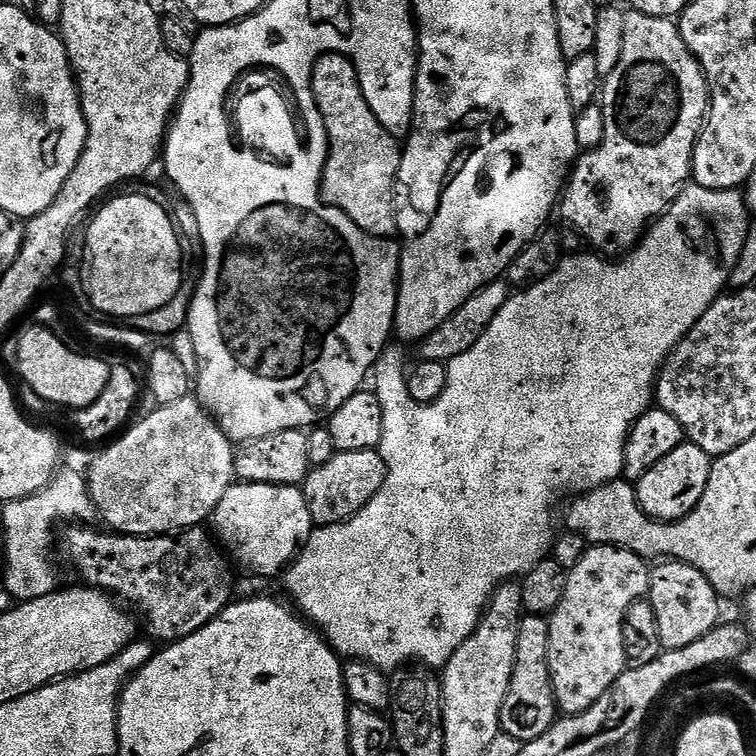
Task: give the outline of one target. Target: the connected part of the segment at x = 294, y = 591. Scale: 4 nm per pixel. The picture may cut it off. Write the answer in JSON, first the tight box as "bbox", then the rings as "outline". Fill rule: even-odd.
{"bbox":[282,182,750,674],"outline":[[[692,182],[681,188],[678,199],[657,220],[652,221],[640,237],[640,243],[615,262],[600,254],[565,255],[546,279],[509,295],[506,306],[498,310],[494,322],[486,326],[478,342],[474,342],[466,354],[458,354],[458,358],[447,361],[448,385],[432,404],[416,404],[414,398],[410,398],[405,365],[398,365],[395,360],[385,356],[376,360],[374,391],[382,406],[384,431],[378,451],[386,466],[382,490],[378,490],[367,506],[343,524],[317,527],[282,576],[282,581],[292,595],[291,603],[298,609],[299,615],[328,641],[337,656],[348,662],[369,664],[385,674],[391,674],[409,662],[419,662],[433,670],[443,669],[450,662],[454,650],[458,650],[458,646],[462,646],[462,642],[474,634],[496,589],[502,584],[523,578],[549,555],[554,539],[552,503],[563,492],[569,492],[569,497],[575,498],[623,477],[624,447],[632,423],[653,407],[656,378],[664,365],[664,359],[675,350],[694,322],[698,322],[698,318],[702,318],[702,314],[706,314],[710,305],[725,291],[734,262],[748,236],[748,219],[750,213],[746,200],[739,191],[710,190]]]}

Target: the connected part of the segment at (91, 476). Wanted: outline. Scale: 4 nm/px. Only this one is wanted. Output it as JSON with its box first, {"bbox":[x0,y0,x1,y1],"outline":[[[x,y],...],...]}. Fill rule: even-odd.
{"bbox":[86,394,236,536],"outline":[[[189,394],[182,397],[178,402],[161,404],[153,407],[153,409],[153,412],[150,413],[149,416],[142,417],[140,421],[137,419],[135,423],[127,429],[127,431],[123,434],[117,435],[111,443],[104,446],[109,446],[109,448],[101,447],[99,449],[101,452],[93,458],[92,465],[89,466],[88,470],[86,469],[88,494],[91,500],[91,507],[95,509],[96,512],[97,510],[100,511],[101,518],[109,524],[107,527],[111,529],[113,533],[122,536],[167,536],[169,534],[183,532],[187,529],[203,525],[205,521],[211,517],[212,511],[218,506],[222,494],[226,494],[228,487],[234,483],[234,477],[236,475],[236,471],[234,470],[234,458],[236,457],[236,453],[234,451],[233,441],[229,440],[228,435],[224,433],[218,425],[216,425],[216,421],[208,415],[207,410],[204,409],[203,404],[200,403],[195,395]]]}

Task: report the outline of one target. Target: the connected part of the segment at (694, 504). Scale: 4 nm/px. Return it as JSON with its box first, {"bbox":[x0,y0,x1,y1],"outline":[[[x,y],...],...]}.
{"bbox":[635,442,713,522],"outline":[[[687,442],[670,450],[670,454],[666,454],[666,458],[662,458],[662,462],[654,462],[654,466],[650,466],[650,470],[646,470],[646,474],[642,474],[642,478],[635,481],[636,501],[640,503],[641,510],[657,522],[671,522],[688,516],[699,506],[706,494],[706,486],[710,482],[712,462],[713,457],[708,456],[706,450],[698,450],[698,446]]]}

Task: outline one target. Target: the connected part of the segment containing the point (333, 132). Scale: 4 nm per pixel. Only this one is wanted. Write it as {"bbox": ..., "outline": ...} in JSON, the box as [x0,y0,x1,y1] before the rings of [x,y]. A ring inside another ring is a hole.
{"bbox":[312,52,401,237],"outline":[[[327,52],[320,56],[312,68],[312,104],[320,111],[322,130],[328,135],[328,161],[320,178],[320,199],[329,208],[345,216],[347,223],[361,228],[371,236],[395,237],[396,204],[392,201],[392,191],[397,191],[400,175],[401,145],[380,125],[378,117],[372,113],[373,105],[364,97],[364,91],[356,77],[356,67],[347,56]]]}

